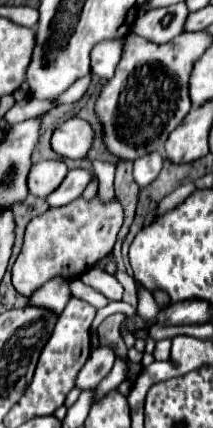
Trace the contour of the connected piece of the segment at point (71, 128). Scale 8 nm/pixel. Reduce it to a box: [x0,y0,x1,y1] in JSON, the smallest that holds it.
[50,117,94,159]

